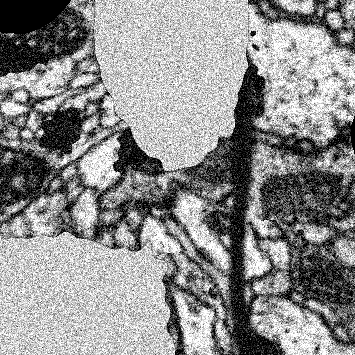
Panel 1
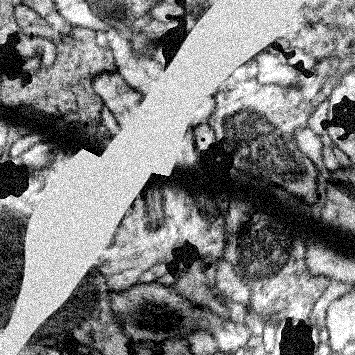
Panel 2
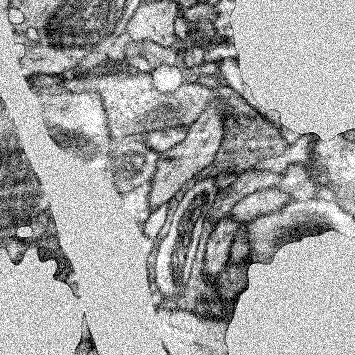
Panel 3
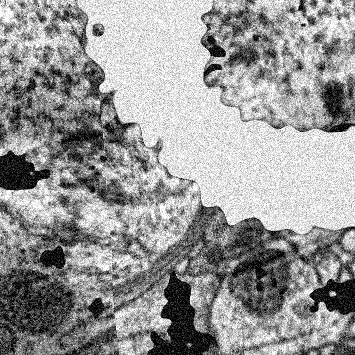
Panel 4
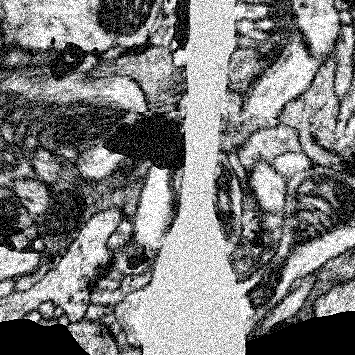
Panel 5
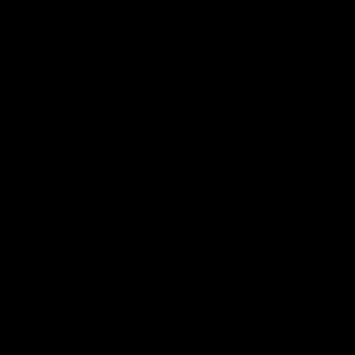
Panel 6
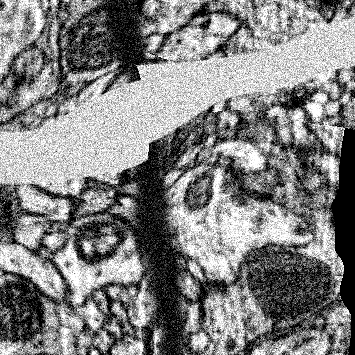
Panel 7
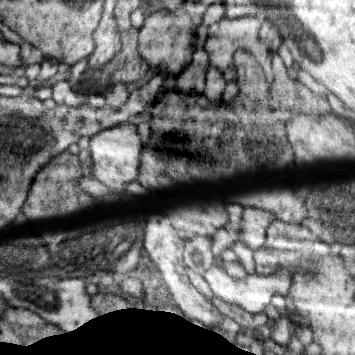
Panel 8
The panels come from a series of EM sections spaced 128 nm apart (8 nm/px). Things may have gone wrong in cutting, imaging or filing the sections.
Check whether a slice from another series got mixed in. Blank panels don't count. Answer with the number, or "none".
4

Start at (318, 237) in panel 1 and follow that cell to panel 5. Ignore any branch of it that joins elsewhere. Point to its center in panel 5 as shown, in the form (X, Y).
(45, 166)

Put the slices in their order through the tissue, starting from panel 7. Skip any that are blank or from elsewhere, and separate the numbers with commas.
7, 2, 8, 1, 3, 5

